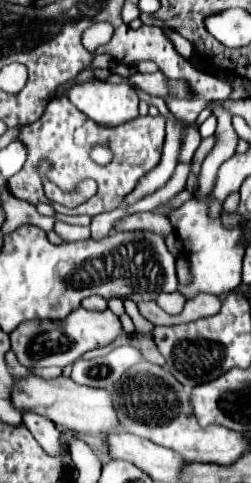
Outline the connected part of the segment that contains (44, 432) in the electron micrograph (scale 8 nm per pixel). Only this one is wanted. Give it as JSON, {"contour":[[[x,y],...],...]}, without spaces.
{"contour":[[[23,410],[23,424],[29,428],[29,432],[35,436],[35,440],[49,456],[57,456],[63,452],[59,444],[59,430],[49,418],[31,410]]]}

